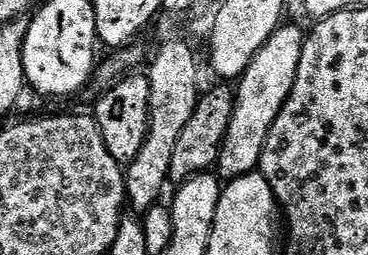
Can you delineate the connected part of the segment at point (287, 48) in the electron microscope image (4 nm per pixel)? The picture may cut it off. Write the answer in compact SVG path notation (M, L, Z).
M281 24L280 28L274 31L274 35L266 39L264 46L253 55L246 71L238 79L234 89L234 115L224 145L220 149L218 173L221 178L231 179L257 172L262 151L266 147L266 139L270 135L270 127L274 127L274 119L278 119L286 99L290 99L290 91L298 75L298 63L302 59L306 33L298 26L288 24Z

